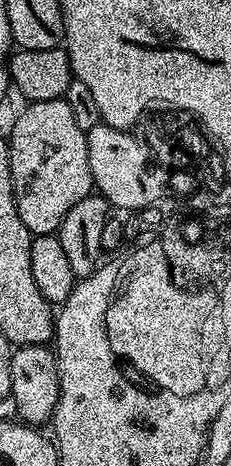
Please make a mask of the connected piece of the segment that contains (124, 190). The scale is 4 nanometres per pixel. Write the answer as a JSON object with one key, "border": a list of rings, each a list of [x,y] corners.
{"border":[[[104,123],[93,126],[93,130],[86,134],[91,183],[94,191],[104,196],[112,209],[138,210],[157,200],[161,178],[154,173],[152,163],[145,160],[145,150],[139,136],[131,136],[135,134]]]}

